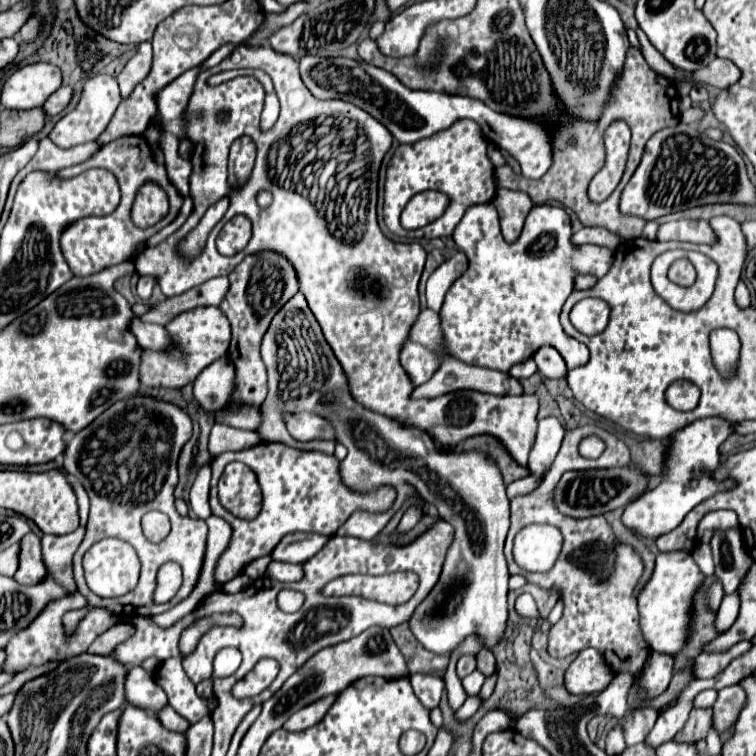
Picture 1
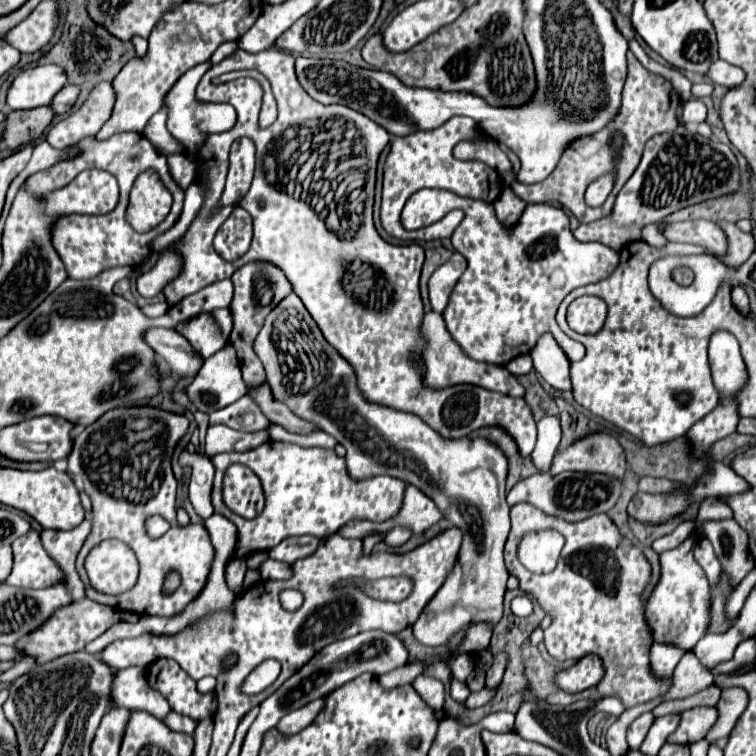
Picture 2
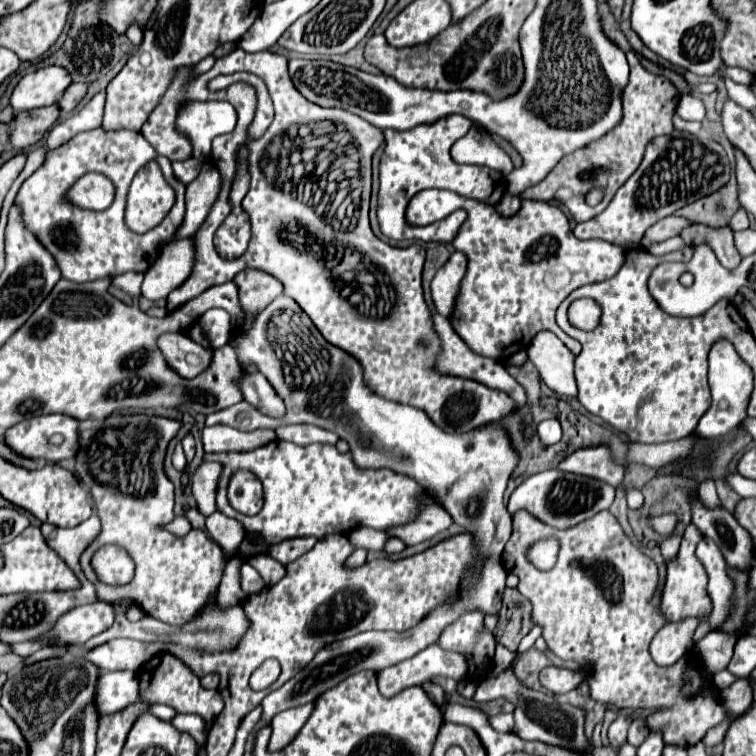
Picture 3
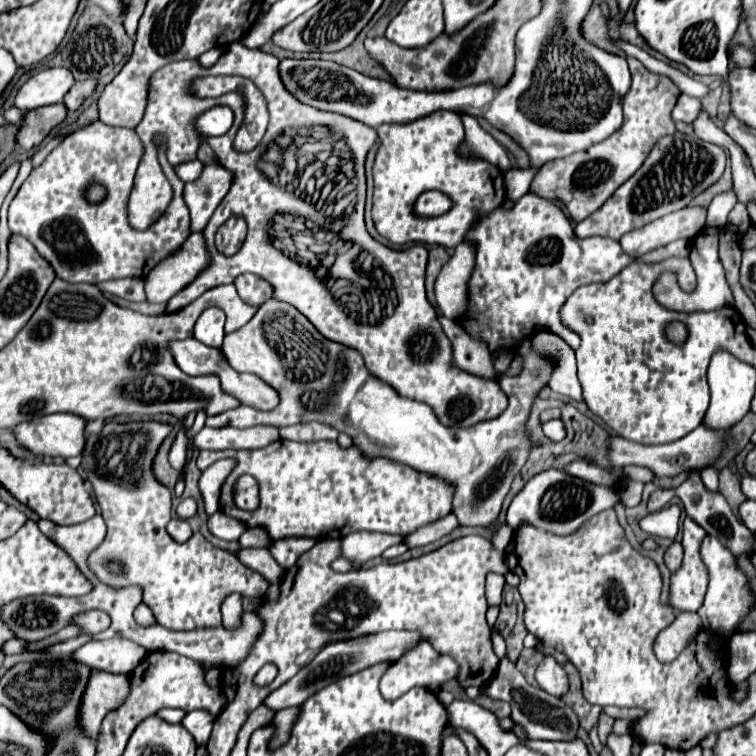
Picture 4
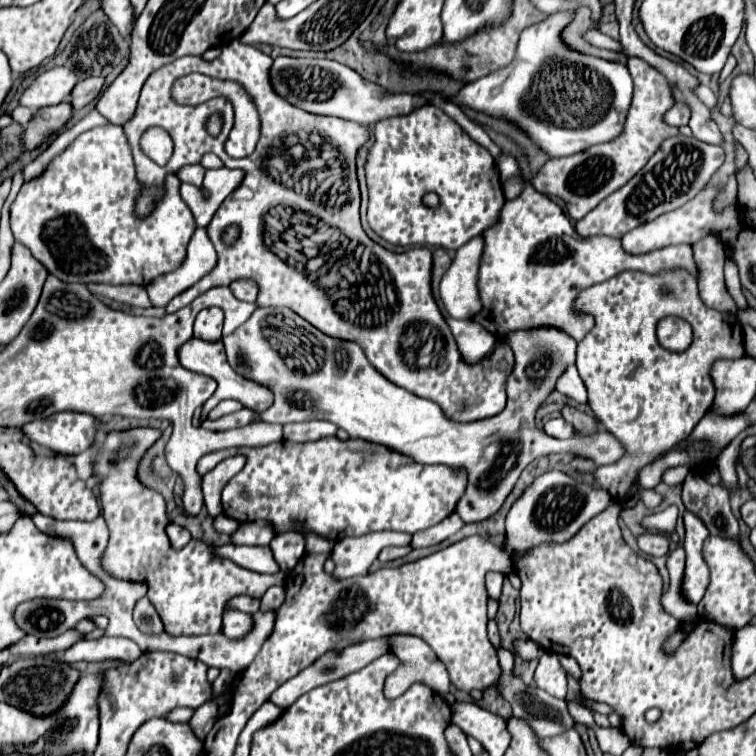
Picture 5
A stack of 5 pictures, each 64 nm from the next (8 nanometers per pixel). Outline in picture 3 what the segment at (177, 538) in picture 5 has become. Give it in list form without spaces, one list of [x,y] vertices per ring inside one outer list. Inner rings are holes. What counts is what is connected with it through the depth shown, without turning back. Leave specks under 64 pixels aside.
[[[176,516],[166,528],[172,530],[174,534],[188,534],[188,530],[190,530],[192,526],[190,526],[190,522],[188,522],[186,516]]]

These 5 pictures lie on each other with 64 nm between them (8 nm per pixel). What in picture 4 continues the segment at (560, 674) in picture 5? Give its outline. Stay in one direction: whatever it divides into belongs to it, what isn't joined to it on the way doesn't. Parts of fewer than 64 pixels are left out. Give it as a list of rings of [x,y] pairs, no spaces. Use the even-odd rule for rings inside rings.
[[[546,656],[544,662],[538,666],[536,682],[542,690],[558,698],[562,698],[568,692],[568,674],[552,656]]]

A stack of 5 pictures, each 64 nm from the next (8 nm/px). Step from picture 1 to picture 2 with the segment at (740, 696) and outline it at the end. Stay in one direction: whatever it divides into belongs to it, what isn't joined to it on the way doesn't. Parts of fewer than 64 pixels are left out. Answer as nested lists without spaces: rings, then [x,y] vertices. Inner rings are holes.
[[[722,688],[722,696],[716,704],[718,710],[718,720],[714,728],[708,732],[706,740],[708,742],[718,742],[720,738],[726,738],[730,730],[734,728],[736,720],[748,706],[748,694],[744,688]]]

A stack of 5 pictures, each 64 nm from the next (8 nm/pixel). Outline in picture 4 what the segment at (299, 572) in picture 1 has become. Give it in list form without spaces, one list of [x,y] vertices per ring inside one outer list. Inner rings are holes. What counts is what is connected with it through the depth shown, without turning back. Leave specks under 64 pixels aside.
[[[242,548],[238,550],[238,556],[242,564],[260,572],[270,584],[280,584],[284,568],[278,566],[278,562],[272,558],[272,554],[266,548]]]

